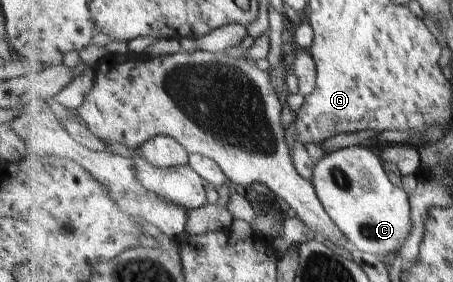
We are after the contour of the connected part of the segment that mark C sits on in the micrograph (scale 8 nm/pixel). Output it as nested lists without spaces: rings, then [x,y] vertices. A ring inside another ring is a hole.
[[[371,146],[345,147],[326,154],[314,163],[310,180],[313,182],[316,194],[324,205],[326,212],[344,231],[350,243],[354,244],[361,252],[380,255],[383,262],[388,265],[394,254],[405,246],[414,224],[410,192],[398,188],[390,182],[386,170],[384,170],[381,156],[372,152]]]

